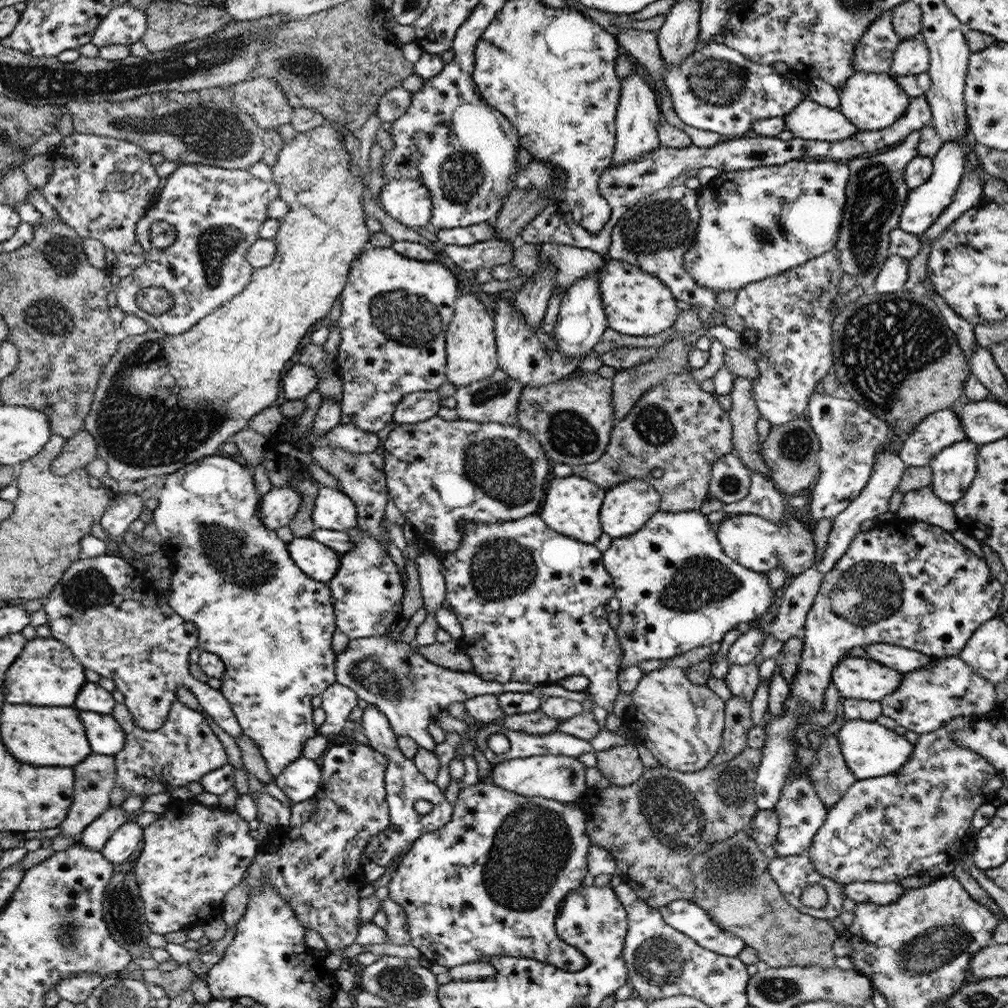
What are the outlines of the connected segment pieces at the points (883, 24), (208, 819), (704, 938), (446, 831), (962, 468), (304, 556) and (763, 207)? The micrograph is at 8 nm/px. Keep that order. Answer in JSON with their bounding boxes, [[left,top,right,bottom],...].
[[854,10,901,73],[134,804,259,936],[658,899,746,958],[387,780,592,971],[930,439,978,504],[287,538,342,584],[686,160,850,292]]

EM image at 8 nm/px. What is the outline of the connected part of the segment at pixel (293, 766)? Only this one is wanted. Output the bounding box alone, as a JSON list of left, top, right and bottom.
[275,756,322,804]

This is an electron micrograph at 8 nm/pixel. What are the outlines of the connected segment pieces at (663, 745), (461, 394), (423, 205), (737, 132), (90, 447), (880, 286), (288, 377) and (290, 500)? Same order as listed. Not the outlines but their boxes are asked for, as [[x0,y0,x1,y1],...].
[[631,666,725,773],[454,367,523,425],[379,178,434,228],[664,41,806,139],[52,429,98,476],[873,254,908,294],[282,363,318,402],[261,486,302,530]]

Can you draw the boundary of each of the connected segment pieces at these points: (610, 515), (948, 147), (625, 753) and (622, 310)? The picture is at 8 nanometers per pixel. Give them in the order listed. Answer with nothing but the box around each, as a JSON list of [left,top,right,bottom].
[[599,479,662,539],[899,131,975,236],[595,744,645,786],[600,259,680,339]]

